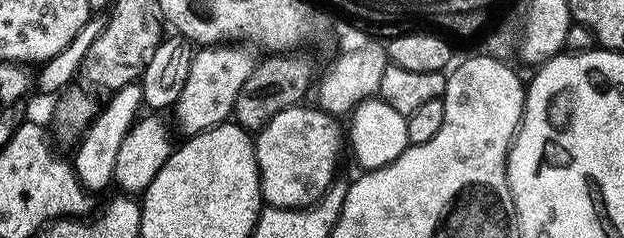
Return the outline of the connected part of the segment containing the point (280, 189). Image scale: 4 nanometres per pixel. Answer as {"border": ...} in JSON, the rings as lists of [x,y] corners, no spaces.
{"border":[[[318,107],[280,111],[272,123],[257,134],[254,142],[262,180],[262,199],[271,209],[313,209],[336,180],[338,160],[344,149],[344,129],[333,116]]]}

